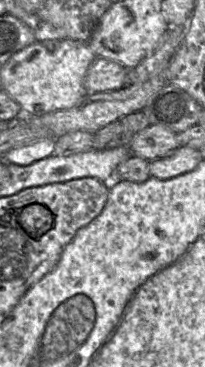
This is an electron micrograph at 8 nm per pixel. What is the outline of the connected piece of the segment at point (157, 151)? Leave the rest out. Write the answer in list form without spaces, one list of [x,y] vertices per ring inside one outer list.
[[[149,125],[139,131],[128,145],[131,155],[147,161],[161,158],[180,147],[178,134],[162,125]]]

